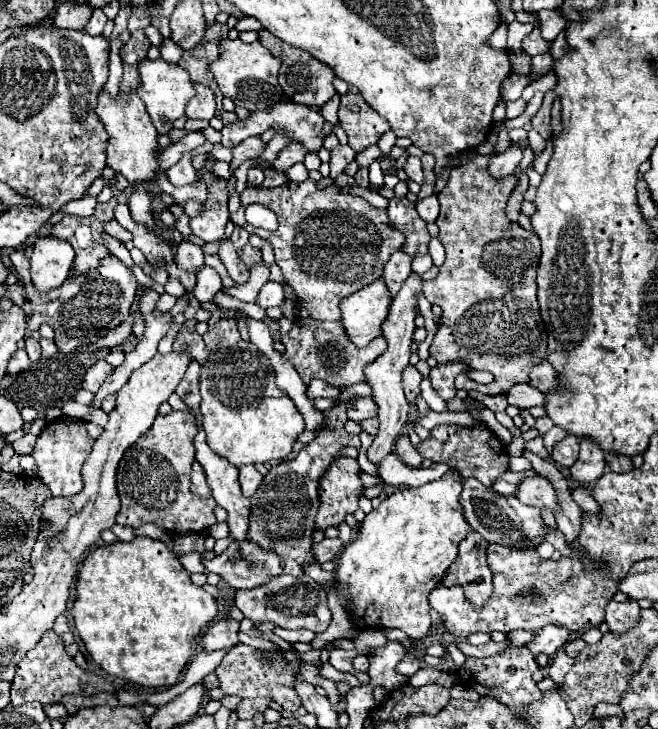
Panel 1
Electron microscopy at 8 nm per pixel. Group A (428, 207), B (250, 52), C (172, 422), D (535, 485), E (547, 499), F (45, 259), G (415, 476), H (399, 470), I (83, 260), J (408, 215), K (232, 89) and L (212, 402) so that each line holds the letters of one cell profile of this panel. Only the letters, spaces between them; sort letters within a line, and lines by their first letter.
A
B K
C
D E
F
G H
I
J
L

